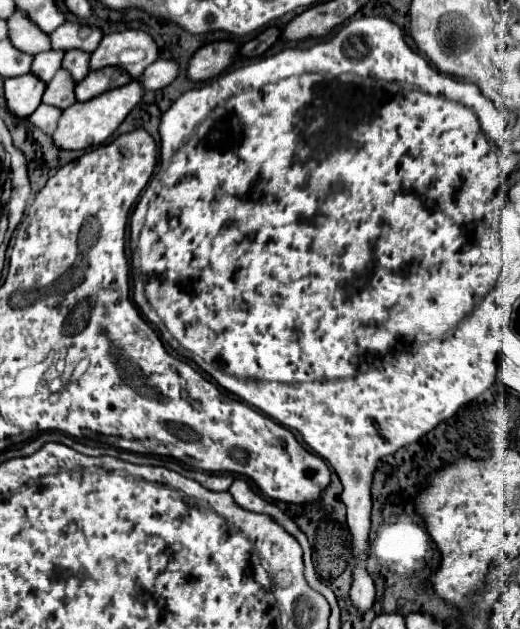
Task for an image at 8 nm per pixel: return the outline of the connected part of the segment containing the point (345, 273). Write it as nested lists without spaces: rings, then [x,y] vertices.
[[[361,17],[361,19],[349,21],[335,35],[331,35],[325,41],[319,41],[317,45],[313,45],[309,49],[301,49],[301,47],[283,49],[277,55],[255,59],[249,65],[241,65],[221,77],[207,81],[201,87],[195,87],[195,89],[183,93],[169,107],[169,111],[163,113],[163,117],[161,117],[159,169],[165,173],[161,177],[161,187],[159,187],[157,197],[149,203],[147,221],[141,231],[141,239],[139,239],[141,271],[147,275],[147,282],[143,281],[145,297],[151,301],[151,305],[155,303],[153,307],[155,307],[157,315],[161,317],[161,321],[165,323],[169,333],[179,341],[179,345],[181,345],[179,351],[183,353],[183,357],[187,357],[195,363],[197,363],[197,355],[203,357],[205,361],[213,361],[211,363],[201,362],[199,365],[221,387],[225,387],[227,391],[245,399],[249,405],[261,409],[269,417],[277,419],[281,425],[287,425],[289,429],[303,435],[303,441],[309,445],[309,449],[315,451],[319,457],[323,457],[335,469],[335,473],[339,475],[339,479],[343,483],[341,501],[347,505],[347,529],[351,535],[349,543],[351,543],[351,553],[355,559],[349,599],[351,599],[353,607],[357,609],[357,613],[367,613],[375,603],[375,583],[373,583],[371,575],[367,573],[367,559],[369,559],[369,529],[371,529],[371,519],[369,519],[371,517],[371,493],[369,493],[369,489],[371,489],[371,477],[377,467],[377,461],[385,455],[395,453],[399,447],[421,439],[425,433],[429,433],[441,421],[449,419],[461,405],[465,405],[465,403],[473,401],[475,397],[479,397],[481,393],[485,393],[497,379],[497,357],[501,353],[501,337],[497,333],[499,325],[493,327],[493,323],[485,321],[483,319],[485,313],[481,313],[481,309],[477,305],[493,289],[493,285],[499,277],[499,271],[501,271],[501,245],[499,245],[499,237],[497,237],[497,213],[493,209],[493,199],[497,197],[499,185],[503,179],[499,177],[497,153],[493,151],[493,147],[487,139],[487,137],[497,137],[501,133],[493,133],[495,129],[485,129],[487,133],[481,131],[481,127],[477,123],[477,115],[473,115],[473,109],[479,105],[485,105],[485,103],[487,103],[487,99],[481,95],[477,85],[457,81],[445,73],[437,73],[437,69],[431,67],[423,55],[419,55],[405,43],[403,31],[395,23],[391,23],[389,19],[383,19],[383,17]]]

